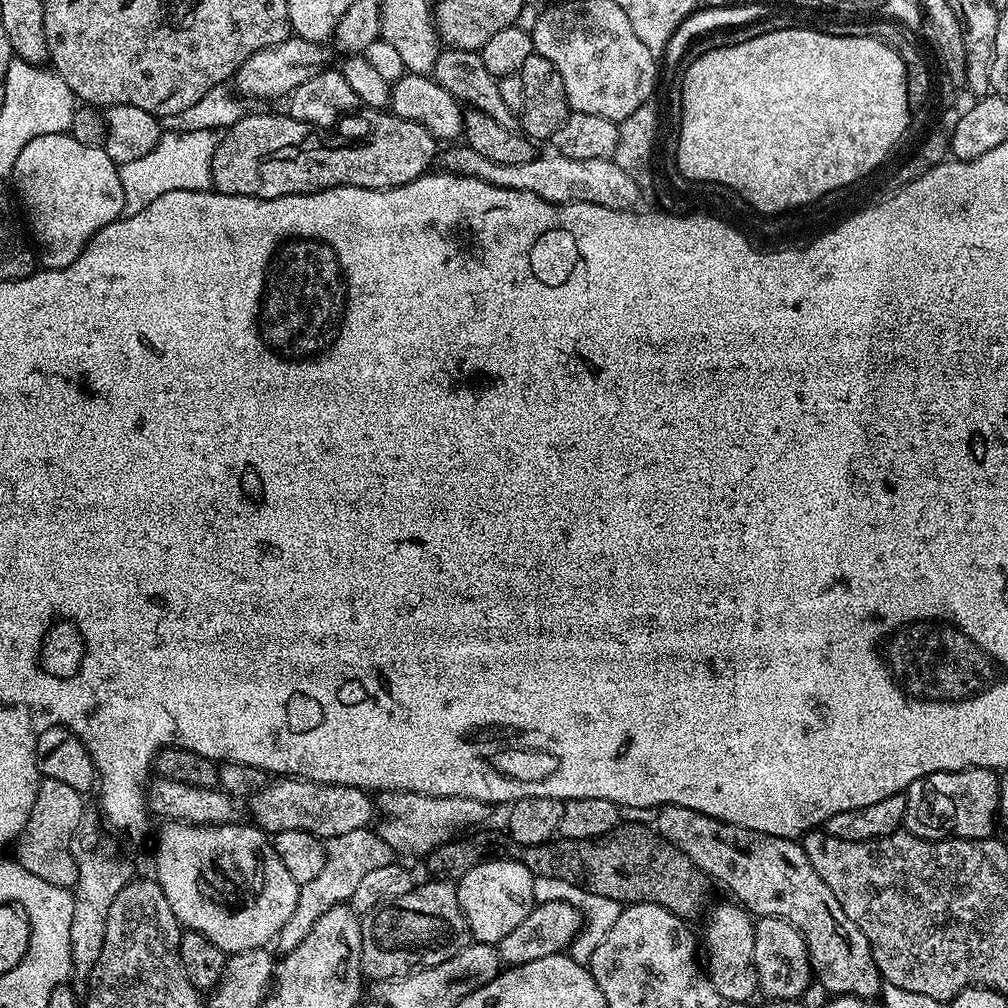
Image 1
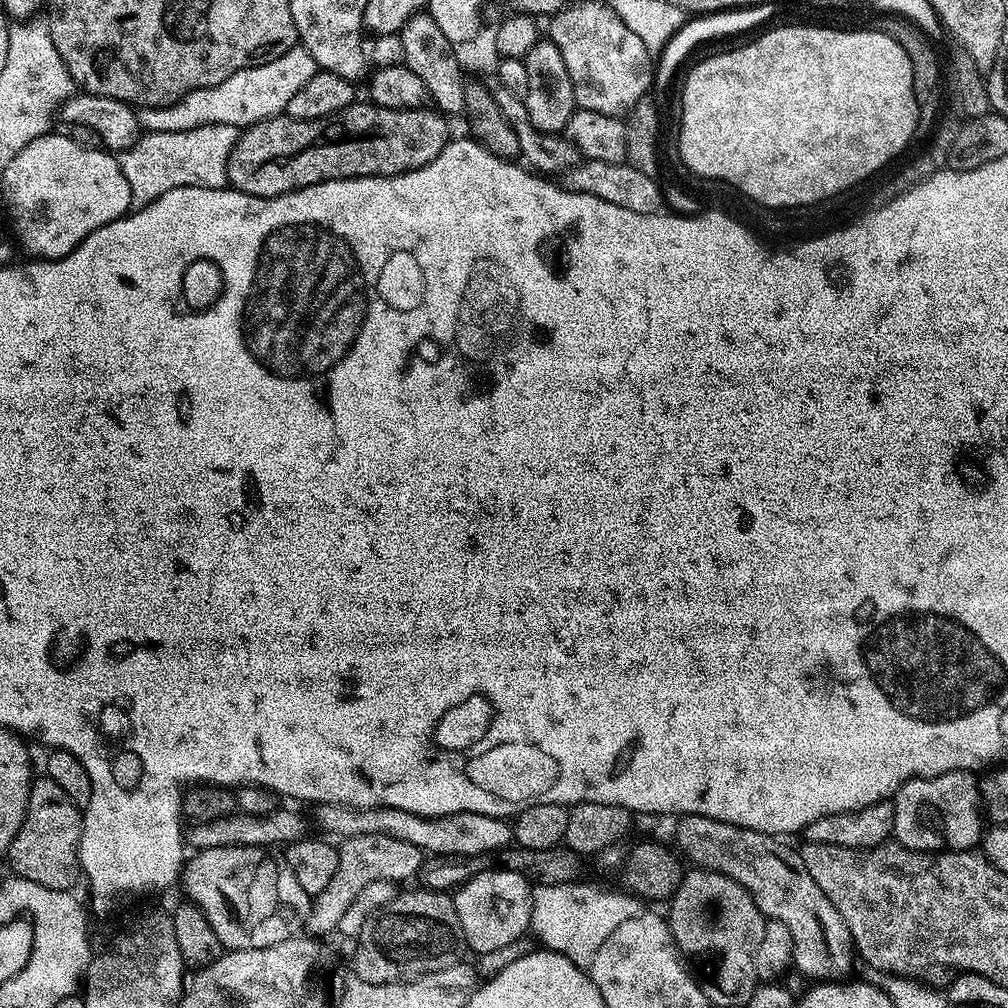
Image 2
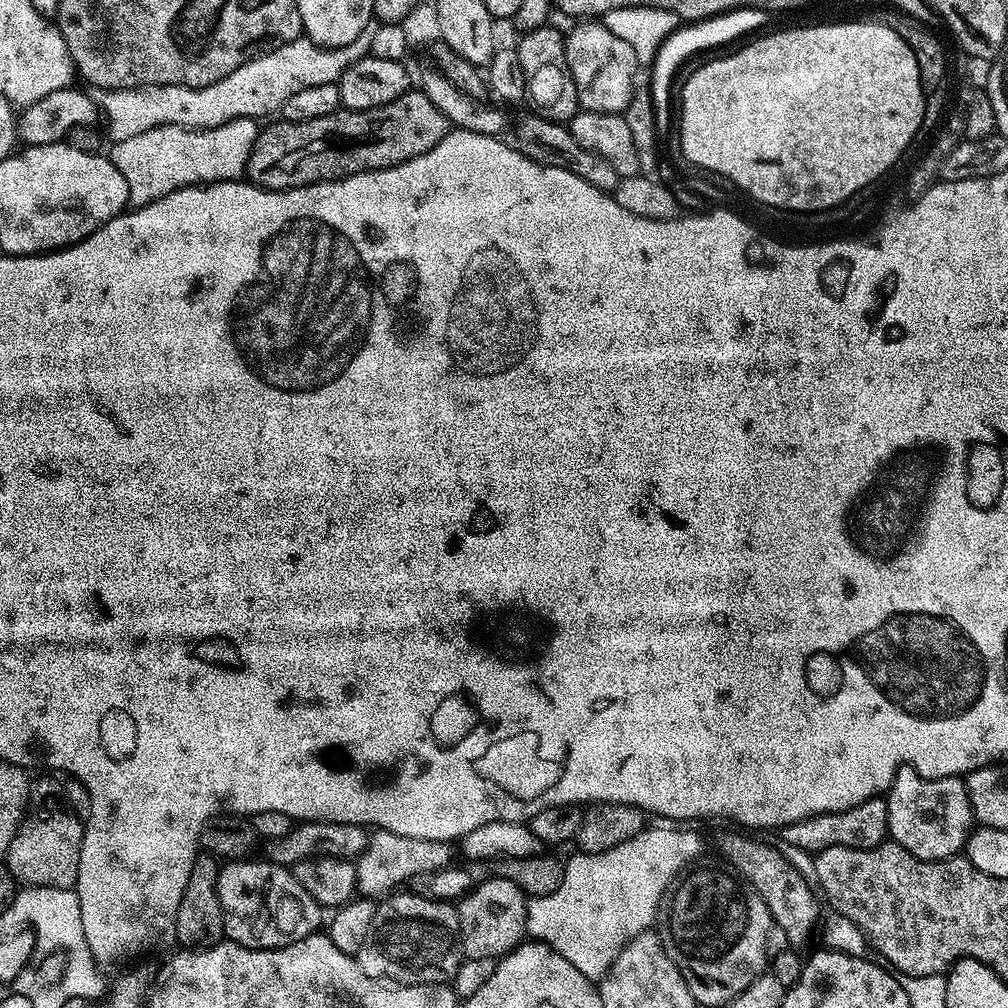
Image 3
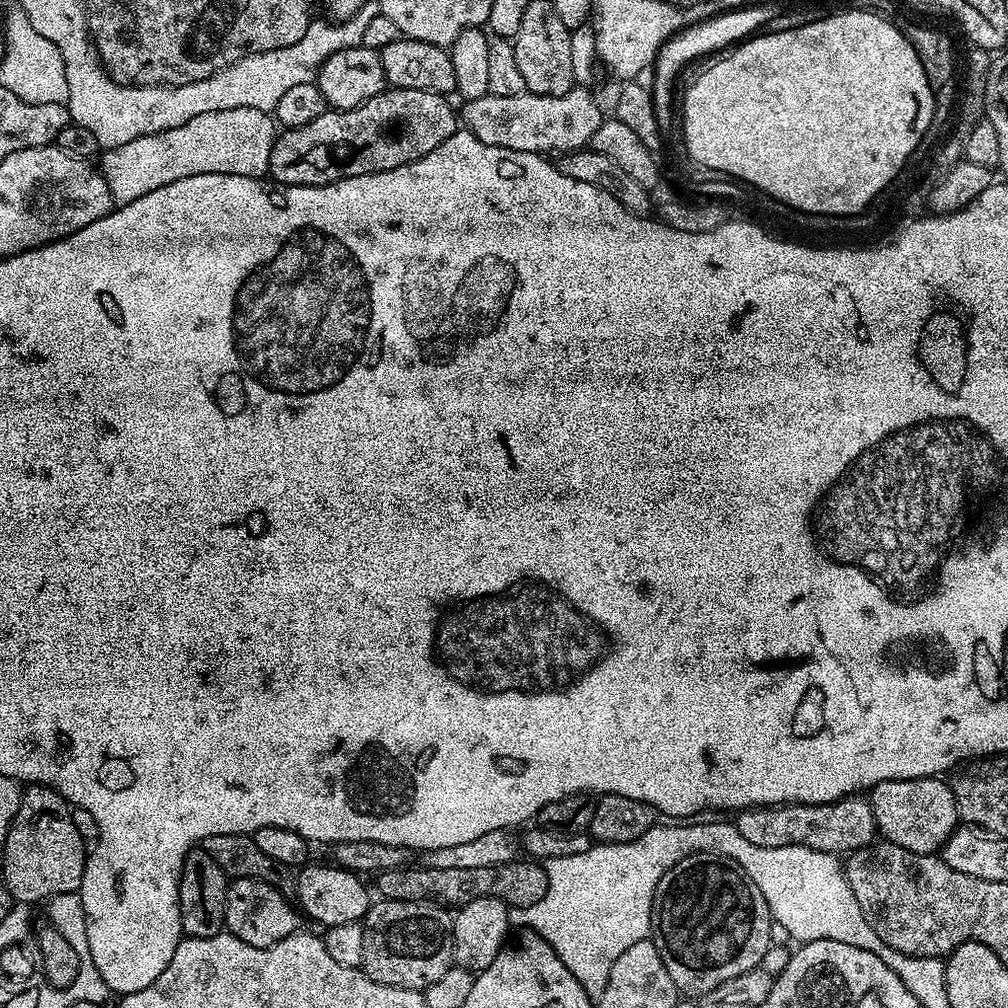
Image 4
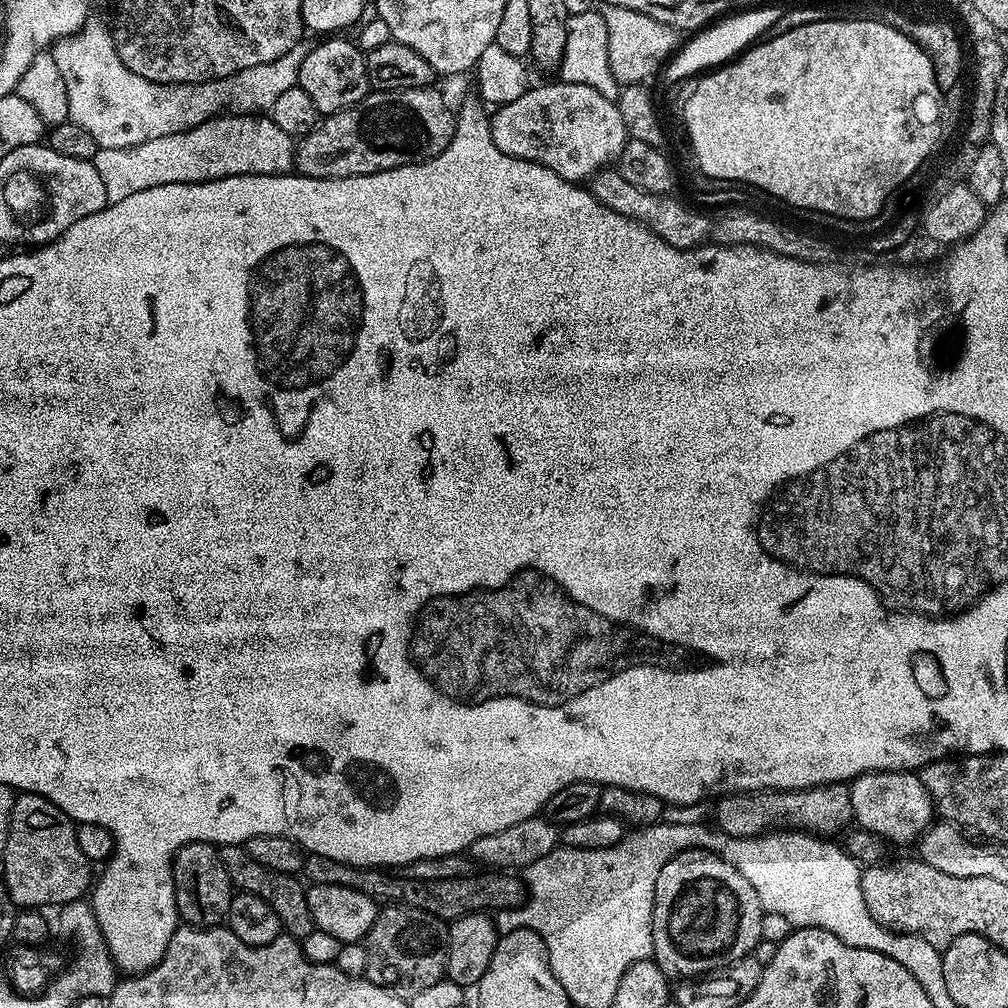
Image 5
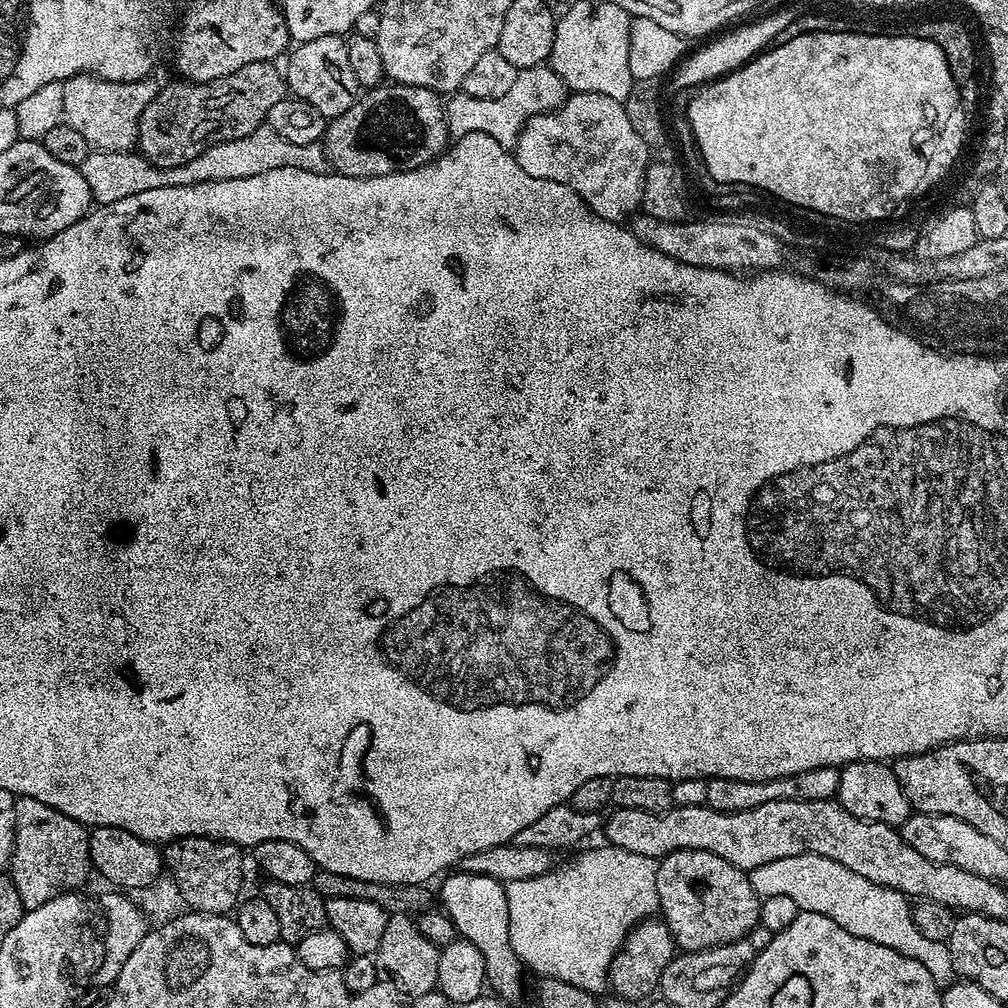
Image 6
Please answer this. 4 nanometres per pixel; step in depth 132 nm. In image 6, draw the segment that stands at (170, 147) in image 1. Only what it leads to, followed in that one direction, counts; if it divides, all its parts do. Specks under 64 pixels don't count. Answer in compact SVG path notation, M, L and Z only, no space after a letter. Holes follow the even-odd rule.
M261 126L244 138L209 144L208 149L200 156L173 168L159 168L136 150L126 152L92 150L89 151L86 162L82 162L79 167L81 174L86 178L86 186L90 186L93 201L97 205L118 202L130 194L142 194L142 190L202 182L222 182L230 178L250 178L254 174L266 174L266 170L279 168L297 168L322 174L329 171L330 165L328 156L324 153L323 143L286 142L286 138L282 138L282 134L278 134L273 128Z

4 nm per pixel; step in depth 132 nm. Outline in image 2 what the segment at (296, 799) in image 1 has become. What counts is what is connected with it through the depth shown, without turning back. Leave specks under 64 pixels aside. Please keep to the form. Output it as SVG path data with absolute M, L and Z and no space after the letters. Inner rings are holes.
M321 804L320 824L339 838L362 834L386 834L418 846L432 858L471 858L499 854L513 843L512 824L505 817L459 812L449 816L415 816L393 808L347 808L344 804Z

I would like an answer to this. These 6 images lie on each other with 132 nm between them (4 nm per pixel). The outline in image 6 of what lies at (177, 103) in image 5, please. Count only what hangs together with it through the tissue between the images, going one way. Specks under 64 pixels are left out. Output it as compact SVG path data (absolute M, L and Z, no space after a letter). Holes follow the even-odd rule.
M91 74L71 76L69 80L63 81L62 106L65 121L70 126L74 126L74 130L78 130L78 134L82 134L82 138L86 138L86 142L93 149L101 152L126 152L135 149L138 144L136 131L138 122L142 118L142 110L150 106L150 102L158 91L157 85L154 86L152 83L151 79L122 82L121 80L103 80L101 76Z

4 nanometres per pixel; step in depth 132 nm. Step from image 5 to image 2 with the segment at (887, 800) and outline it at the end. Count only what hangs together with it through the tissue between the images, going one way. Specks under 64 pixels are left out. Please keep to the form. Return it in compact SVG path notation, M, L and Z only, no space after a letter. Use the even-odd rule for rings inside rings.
M947 772L941 776L922 776L906 781L900 789L897 790L894 797L894 840L895 843L901 844L903 848L909 848L915 852L943 852L946 845L951 851L966 852L975 849L982 840L982 827L980 828L980 820L982 821L982 805L980 802L980 785L977 777L972 772Z

